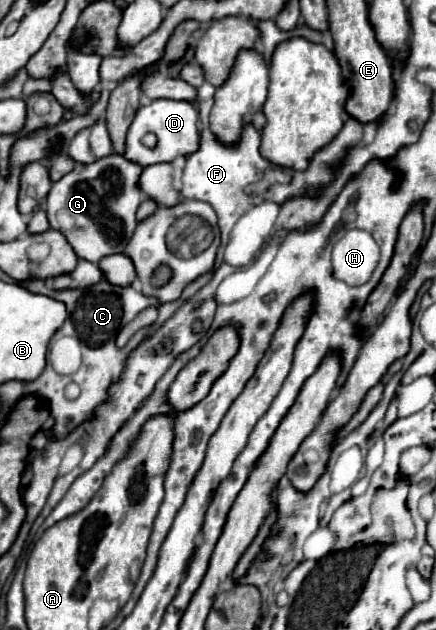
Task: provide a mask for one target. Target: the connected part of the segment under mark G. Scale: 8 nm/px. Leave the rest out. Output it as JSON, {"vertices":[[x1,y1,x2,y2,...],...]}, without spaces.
{"vertices":[[112,153,90,165,78,163,74,171,52,185,52,191,46,197,48,223,52,229,66,235,66,241,80,259,98,263,106,255,124,253,130,235,134,235,138,225,136,209,144,201,142,191,136,187,140,171,140,165]]}

